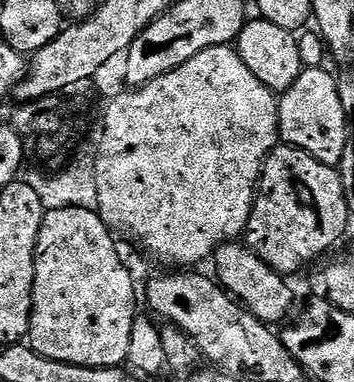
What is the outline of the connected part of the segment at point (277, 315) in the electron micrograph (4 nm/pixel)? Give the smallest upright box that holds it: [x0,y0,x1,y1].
[213,241,295,324]

